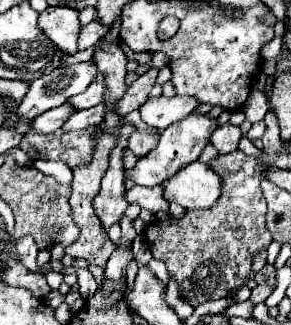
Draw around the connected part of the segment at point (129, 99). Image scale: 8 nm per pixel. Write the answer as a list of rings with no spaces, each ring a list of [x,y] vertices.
[[[150,68],[146,74],[142,74],[142,76],[126,90],[122,102],[118,102],[118,114],[126,116],[128,112],[140,108],[140,106],[146,102],[152,86],[156,84],[156,76],[158,76],[158,70],[156,70],[156,68]]]

